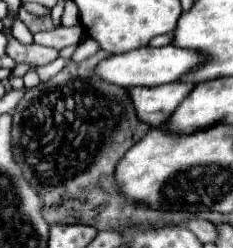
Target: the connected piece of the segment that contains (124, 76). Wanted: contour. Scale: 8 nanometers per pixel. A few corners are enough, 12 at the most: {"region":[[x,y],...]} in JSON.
{"region":[[176,46],[104,58],[96,76],[118,86],[180,80],[204,56]]}

